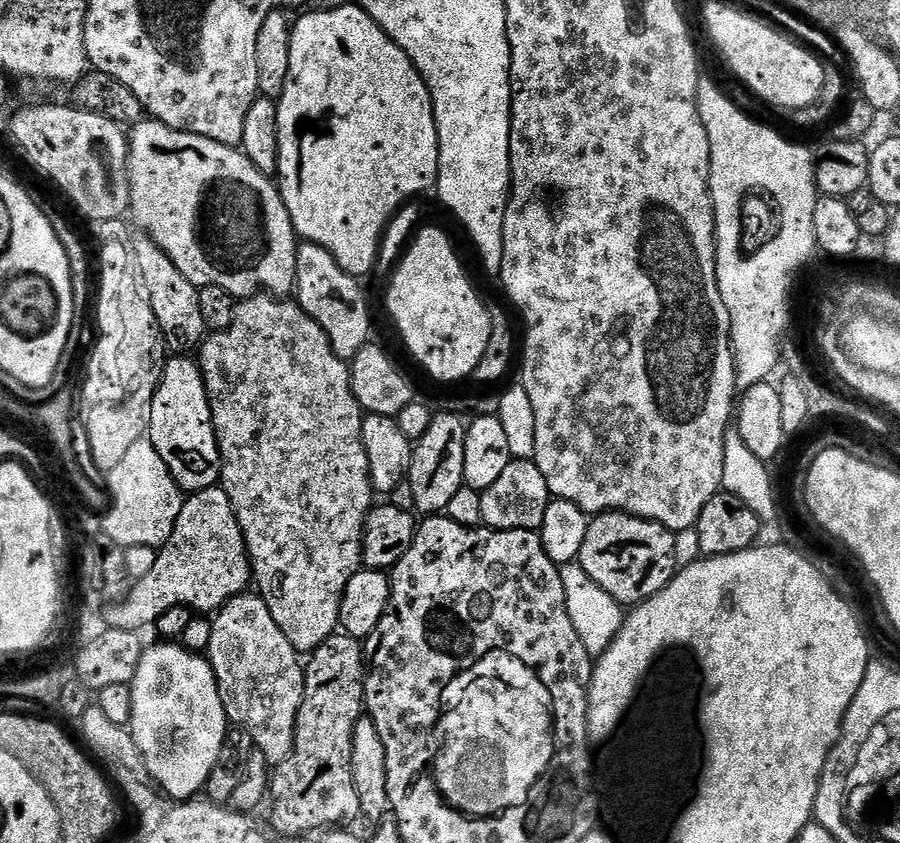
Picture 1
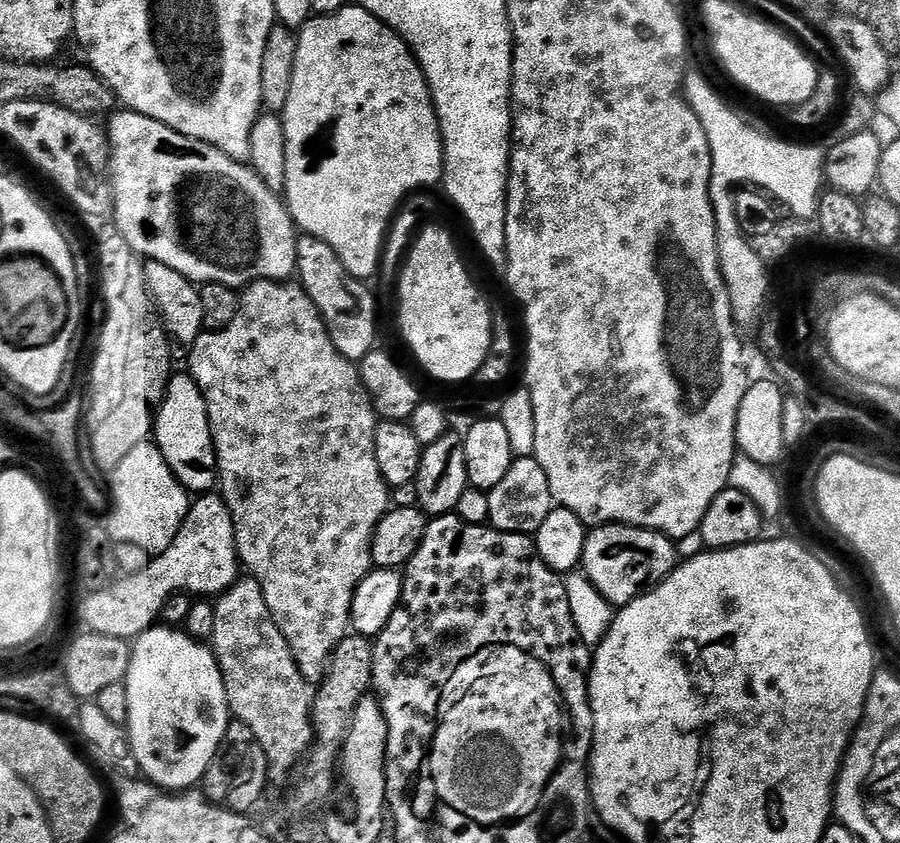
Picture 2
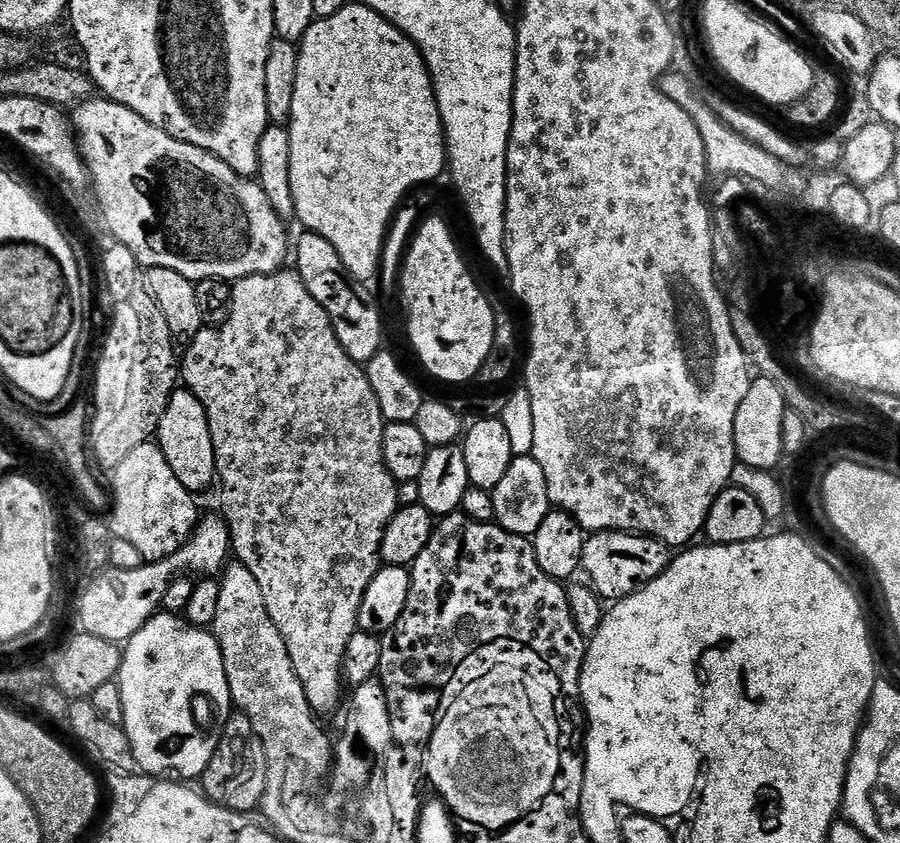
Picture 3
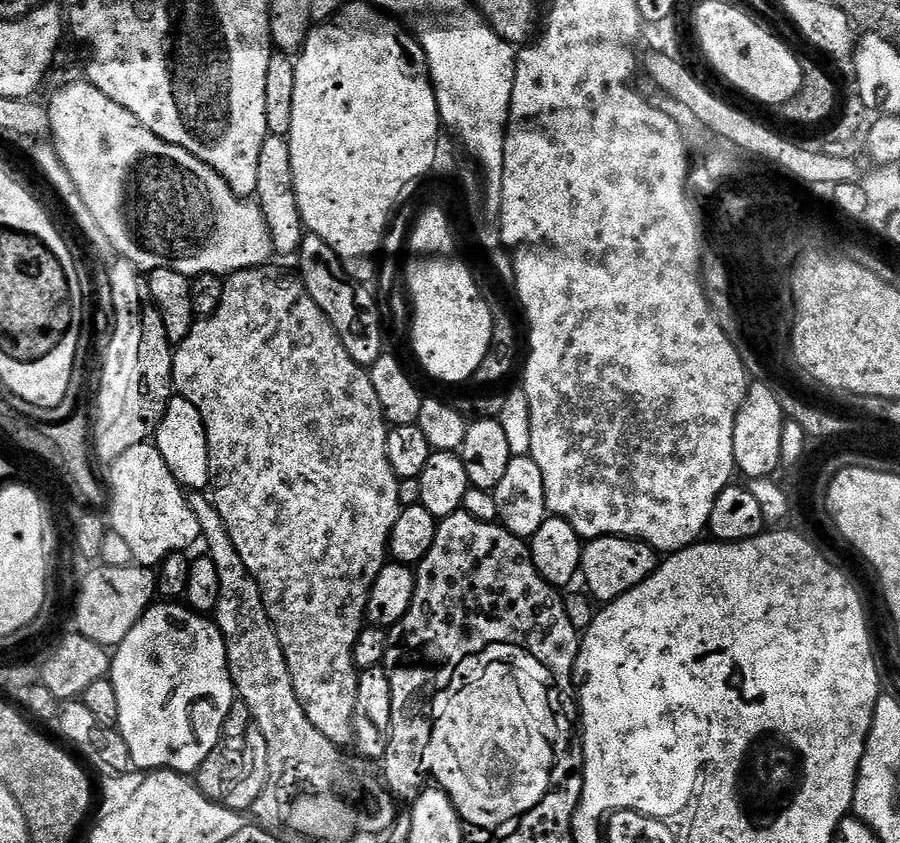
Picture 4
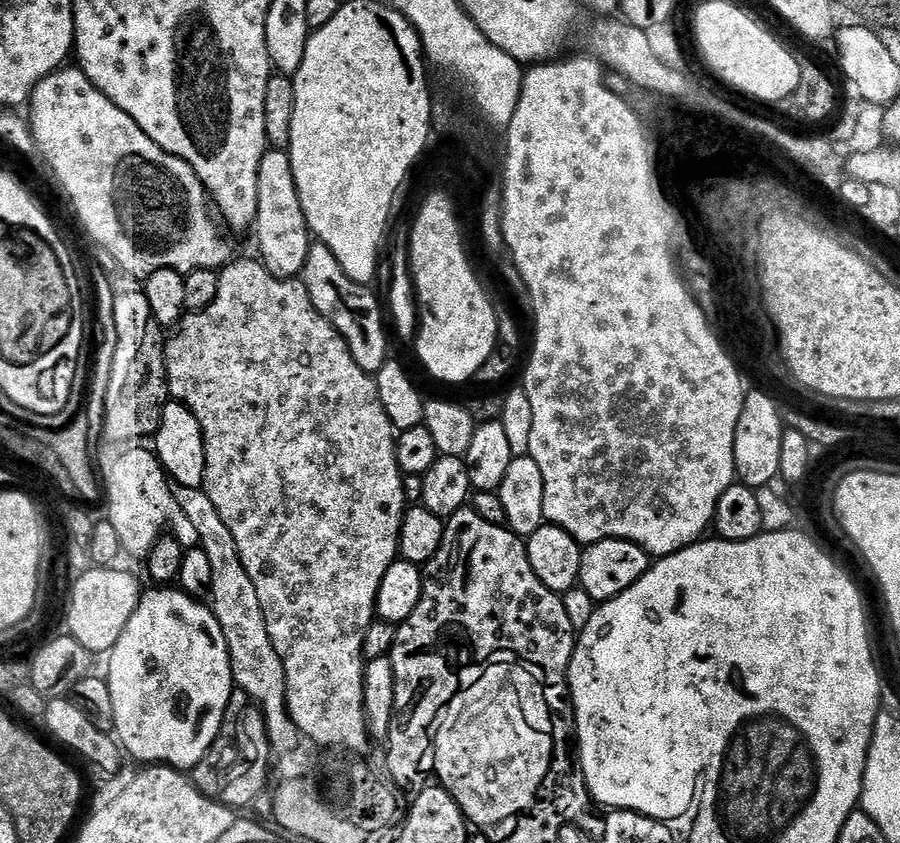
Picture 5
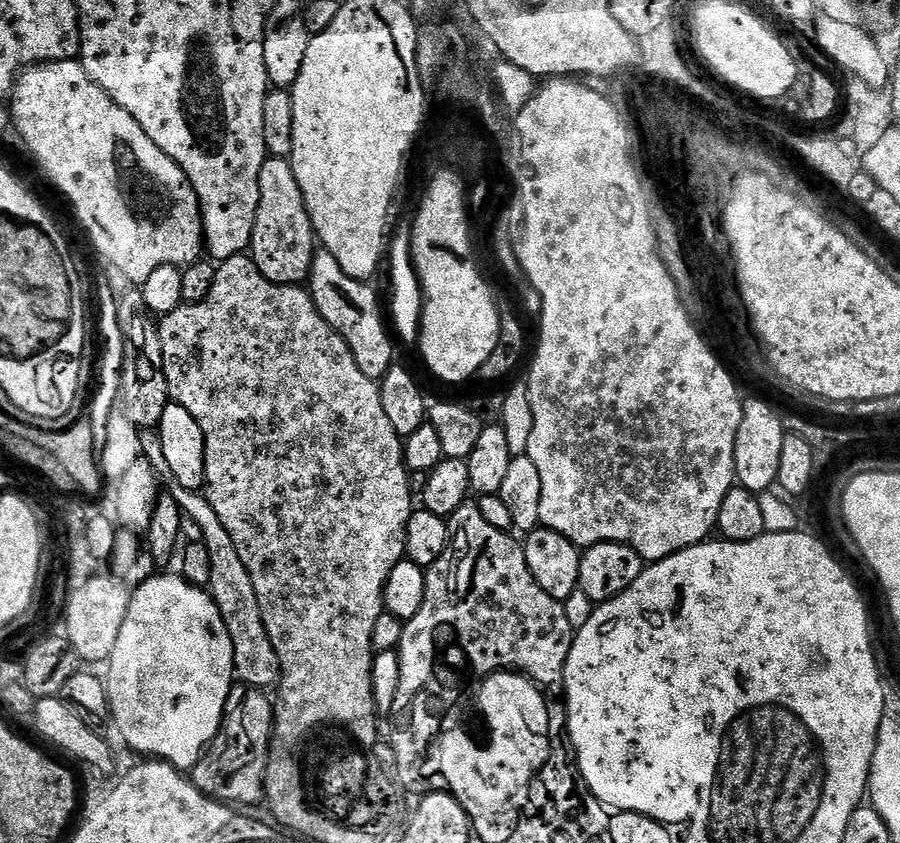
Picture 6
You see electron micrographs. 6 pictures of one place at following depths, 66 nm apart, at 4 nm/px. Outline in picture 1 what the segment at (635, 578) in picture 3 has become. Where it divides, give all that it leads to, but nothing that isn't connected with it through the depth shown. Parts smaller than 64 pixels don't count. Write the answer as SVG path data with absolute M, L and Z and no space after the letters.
M602 512L588 521L586 542L582 542L579 566L621 606L635 606L657 596L676 575L677 533L653 520L631 516L629 512Z

